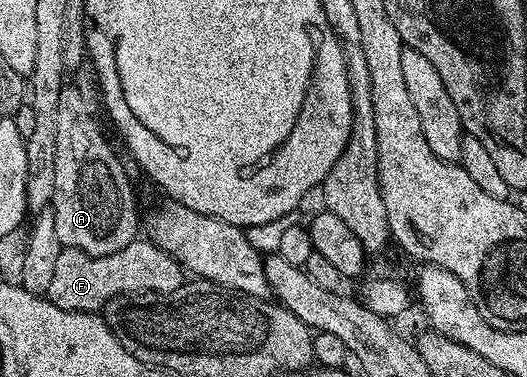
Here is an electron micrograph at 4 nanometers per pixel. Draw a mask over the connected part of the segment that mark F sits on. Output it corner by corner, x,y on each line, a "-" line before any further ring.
137,237
130,245
126,245
126,249
118,249
118,253
109,255
87,255
76,247
61,247
58,262
54,264
54,274
50,280
50,289
46,292
46,297
51,303
58,305
58,309
96,313
111,299
117,299
119,295
143,295
145,291
152,291
156,295
169,295
184,286
185,282
186,271
180,260
163,251
151,239

